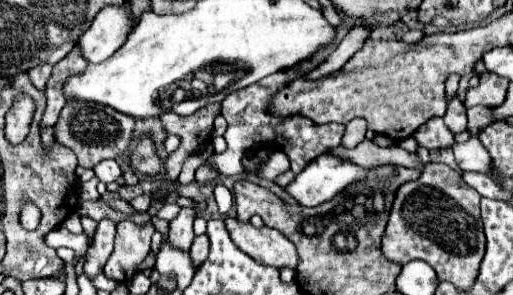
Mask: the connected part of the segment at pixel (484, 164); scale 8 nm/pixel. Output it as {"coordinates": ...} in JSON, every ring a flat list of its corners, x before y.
{"coordinates":[[470,132,468,142,455,143,452,149,455,161,463,172,481,172,482,174,488,174,488,176,494,172,492,158,490,158,488,150,482,146,476,132]]}

